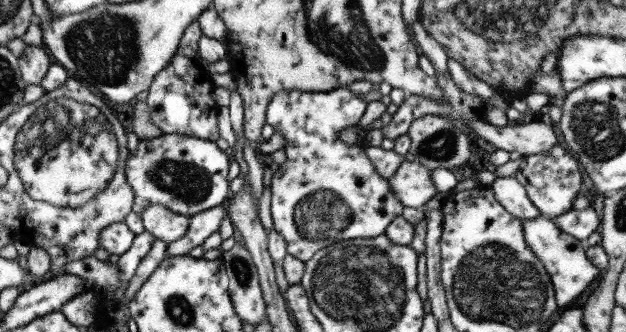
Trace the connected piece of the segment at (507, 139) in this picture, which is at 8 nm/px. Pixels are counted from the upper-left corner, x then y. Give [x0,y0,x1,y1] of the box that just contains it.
[465,118,561,157]

